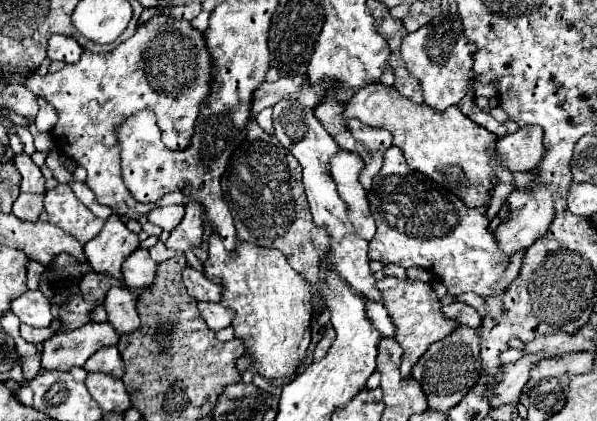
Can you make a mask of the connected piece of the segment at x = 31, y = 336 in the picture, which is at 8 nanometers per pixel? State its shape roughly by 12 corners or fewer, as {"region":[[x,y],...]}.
{"region":[[21,324],[21,336],[31,344],[41,344],[55,334],[51,328]]}

